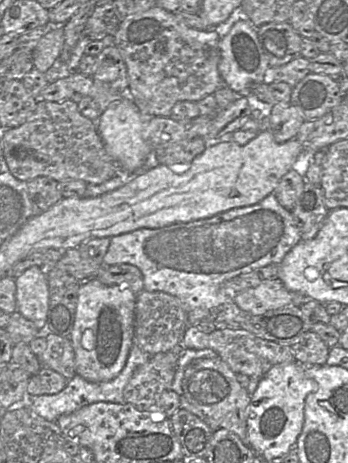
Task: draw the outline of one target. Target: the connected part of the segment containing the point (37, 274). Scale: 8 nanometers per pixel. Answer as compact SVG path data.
M30 267L16 278L16 301L17 312L43 331L49 307L49 288L43 268Z

